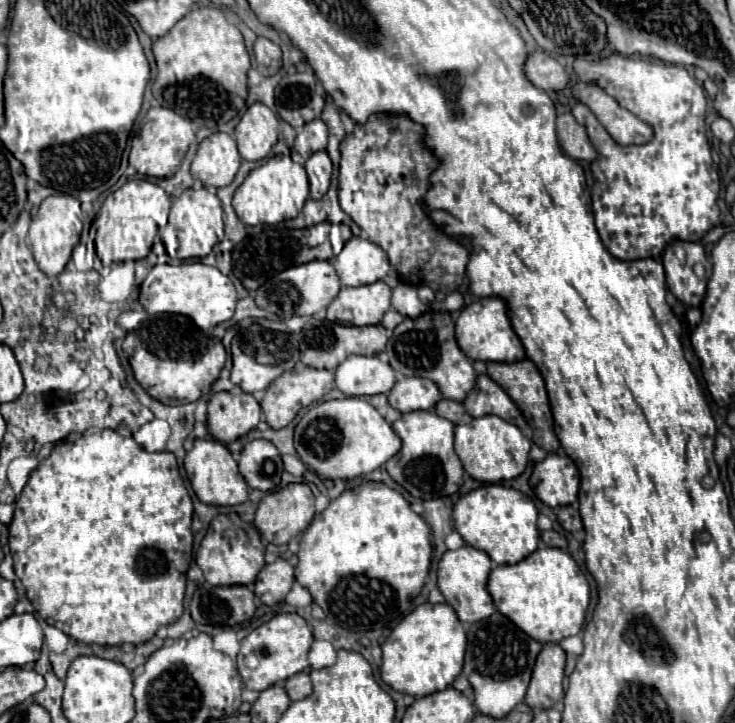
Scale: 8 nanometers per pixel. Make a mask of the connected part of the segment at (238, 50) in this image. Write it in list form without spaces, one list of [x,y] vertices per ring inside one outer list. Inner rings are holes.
[[[211,6],[191,10],[165,36],[153,42],[153,56],[157,62],[157,78],[153,82],[155,100],[161,106],[189,118],[193,124],[217,130],[217,126],[235,118],[237,112],[245,106],[247,70],[251,68],[251,60],[241,32],[237,30],[237,26],[227,22],[223,10]]]

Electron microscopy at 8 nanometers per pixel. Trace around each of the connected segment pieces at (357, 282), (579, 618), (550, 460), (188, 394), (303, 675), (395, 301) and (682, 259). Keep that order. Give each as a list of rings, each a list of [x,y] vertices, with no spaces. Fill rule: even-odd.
[[[353,236],[339,256],[331,258],[343,286],[365,286],[383,280],[389,272],[385,250],[367,238]]]
[[[547,546],[537,548],[513,566],[495,566],[489,574],[487,590],[501,614],[543,644],[561,642],[567,636],[579,634],[591,602],[589,582],[571,554]]]
[[[547,454],[543,462],[535,464],[529,484],[541,502],[551,508],[575,504],[579,494],[579,470],[569,456]]]
[[[181,314],[149,316],[137,330],[127,332],[123,350],[129,354],[129,364],[137,382],[163,404],[189,404],[199,400],[197,386],[207,394],[227,358],[219,338],[203,332],[193,320]]]
[[[299,672],[299,674],[291,676],[287,680],[285,690],[287,690],[287,694],[289,694],[289,698],[293,702],[307,698],[313,692],[313,684],[311,684],[311,678],[309,678],[309,672]]]
[[[399,284],[395,290],[393,290],[393,298],[391,298],[391,304],[393,308],[403,314],[403,316],[409,316],[409,318],[417,318],[421,316],[423,312],[427,312],[427,306],[419,300],[417,296],[417,288],[411,286],[411,284]]]
[[[671,242],[663,252],[663,266],[667,274],[667,286],[675,298],[691,308],[699,308],[705,298],[709,280],[707,256],[701,242]],[[695,264],[703,264],[707,268],[707,274],[703,278],[693,272]]]

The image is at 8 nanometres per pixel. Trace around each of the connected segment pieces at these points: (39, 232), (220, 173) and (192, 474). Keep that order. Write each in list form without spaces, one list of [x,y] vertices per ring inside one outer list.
[[[59,194],[59,196],[49,196],[41,202],[41,206],[37,208],[37,214],[31,218],[31,228],[29,228],[29,240],[31,240],[31,248],[33,248],[33,256],[35,262],[39,264],[39,268],[49,276],[49,278],[57,278],[67,260],[71,258],[73,246],[79,242],[81,236],[81,208],[79,208],[79,200],[69,196],[69,194]]]
[[[215,132],[199,144],[197,156],[191,162],[191,174],[193,174],[193,178],[201,180],[203,186],[221,188],[221,186],[229,186],[233,182],[233,178],[239,170],[239,164],[241,164],[241,156],[237,152],[235,138],[231,134],[225,134],[225,132]]]
[[[195,440],[193,450],[185,456],[185,470],[197,498],[205,504],[235,506],[245,502],[249,496],[249,486],[245,484],[245,478],[239,474],[237,462],[233,460],[231,452],[217,440]]]

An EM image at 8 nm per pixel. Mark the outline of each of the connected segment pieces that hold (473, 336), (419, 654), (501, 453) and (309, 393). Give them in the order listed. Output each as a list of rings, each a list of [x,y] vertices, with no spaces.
[[[491,296],[481,298],[469,306],[465,306],[457,318],[457,344],[471,360],[483,362],[517,362],[525,358],[525,348],[519,336],[513,332],[513,324],[509,324],[509,310],[505,308],[505,300]]]
[[[421,604],[407,614],[383,642],[381,678],[393,690],[415,698],[445,690],[463,670],[467,634],[449,604]]]
[[[481,416],[473,418],[471,424],[455,428],[455,452],[463,462],[465,472],[469,472],[479,482],[505,482],[517,478],[529,462],[531,440],[511,422],[501,420],[499,416]]]
[[[299,366],[295,370],[283,372],[269,388],[265,394],[265,400],[261,402],[261,408],[265,412],[265,420],[271,428],[279,430],[283,426],[287,426],[301,408],[321,400],[323,396],[328,396],[328,399],[340,399],[350,396],[345,396],[337,384],[335,384],[335,370],[325,370],[325,368],[307,368],[307,366]]]

